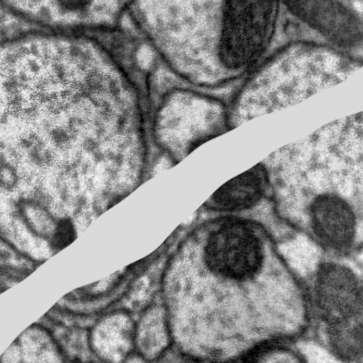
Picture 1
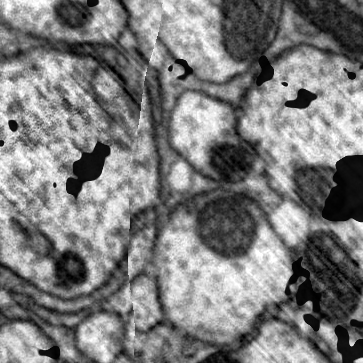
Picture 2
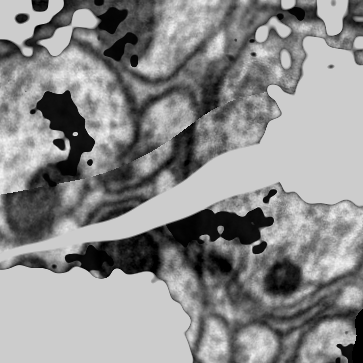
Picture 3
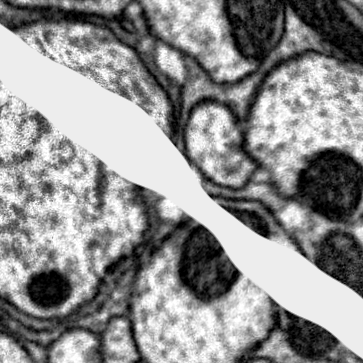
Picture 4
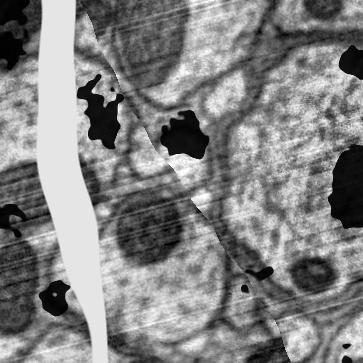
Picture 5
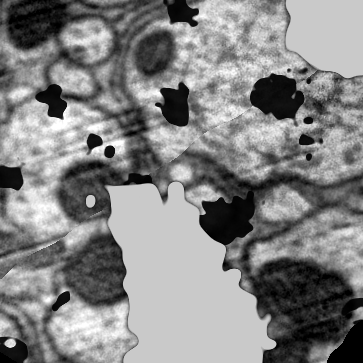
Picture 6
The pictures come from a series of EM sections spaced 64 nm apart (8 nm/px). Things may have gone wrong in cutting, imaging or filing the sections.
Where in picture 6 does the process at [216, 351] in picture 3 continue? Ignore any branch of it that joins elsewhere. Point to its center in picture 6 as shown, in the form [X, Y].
[65, 78]

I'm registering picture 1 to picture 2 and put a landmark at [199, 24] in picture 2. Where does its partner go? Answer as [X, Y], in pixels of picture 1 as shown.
[196, 36]

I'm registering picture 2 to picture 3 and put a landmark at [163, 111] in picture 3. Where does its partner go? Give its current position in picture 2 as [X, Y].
[209, 113]

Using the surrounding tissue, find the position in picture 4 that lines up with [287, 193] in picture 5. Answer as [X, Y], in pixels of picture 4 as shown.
[74, 209]

